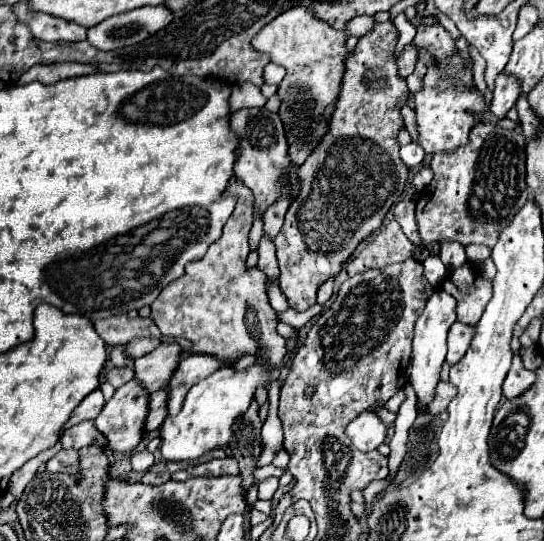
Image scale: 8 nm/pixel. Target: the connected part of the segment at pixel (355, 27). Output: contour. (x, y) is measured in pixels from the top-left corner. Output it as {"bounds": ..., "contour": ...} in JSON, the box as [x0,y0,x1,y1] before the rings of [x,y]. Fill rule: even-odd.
{"bounds":[346,16,375,38],"contour":[[[356,16],[347,23],[346,30],[351,32],[353,36],[360,38],[370,31],[374,24],[375,21],[372,16]]]}

